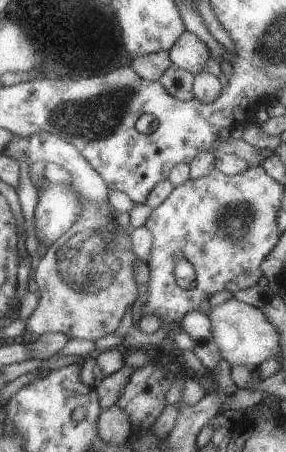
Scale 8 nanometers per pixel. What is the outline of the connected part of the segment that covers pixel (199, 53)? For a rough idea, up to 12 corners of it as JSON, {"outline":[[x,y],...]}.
{"outline":[[184,31],[169,48],[173,65],[191,75],[203,72],[207,46]]}

